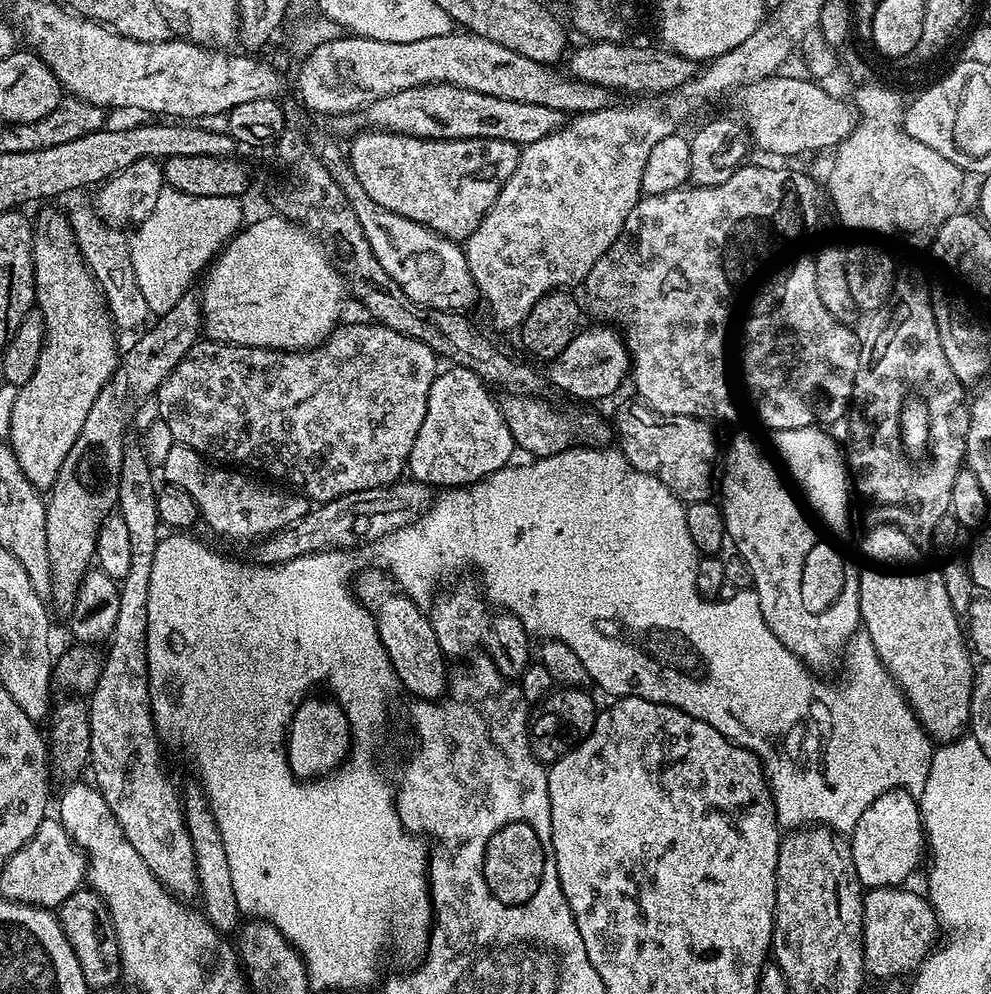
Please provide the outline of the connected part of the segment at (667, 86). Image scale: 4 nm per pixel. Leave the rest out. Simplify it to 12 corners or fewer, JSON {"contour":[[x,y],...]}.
{"contour":[[584,42],[567,75],[624,92],[679,89],[698,71],[670,48]]}

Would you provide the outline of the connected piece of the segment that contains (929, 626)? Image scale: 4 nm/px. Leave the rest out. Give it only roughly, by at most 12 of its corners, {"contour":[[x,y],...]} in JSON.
{"contour":[[903,527],[860,544],[860,622],[925,732],[965,735],[974,656]]}

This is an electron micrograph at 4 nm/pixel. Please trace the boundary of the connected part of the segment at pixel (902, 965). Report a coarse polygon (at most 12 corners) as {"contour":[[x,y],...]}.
{"contour":[[898,886],[863,900],[864,969],[917,971],[939,921]]}

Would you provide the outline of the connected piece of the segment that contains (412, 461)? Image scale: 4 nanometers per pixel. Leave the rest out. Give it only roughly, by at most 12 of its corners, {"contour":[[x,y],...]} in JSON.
{"contour":[[437,371],[406,465],[447,490],[517,451],[489,385]]}

